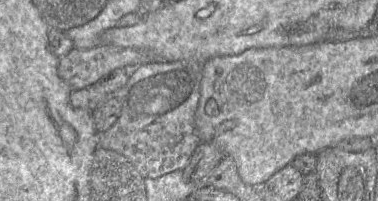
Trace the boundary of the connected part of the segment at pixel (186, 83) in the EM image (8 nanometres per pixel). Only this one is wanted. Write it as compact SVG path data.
M150 62L134 67L117 96L121 102L120 116L108 130L100 133L98 147L114 150L128 158L144 179L183 170L201 143L195 123L201 80L202 64L198 62Z

